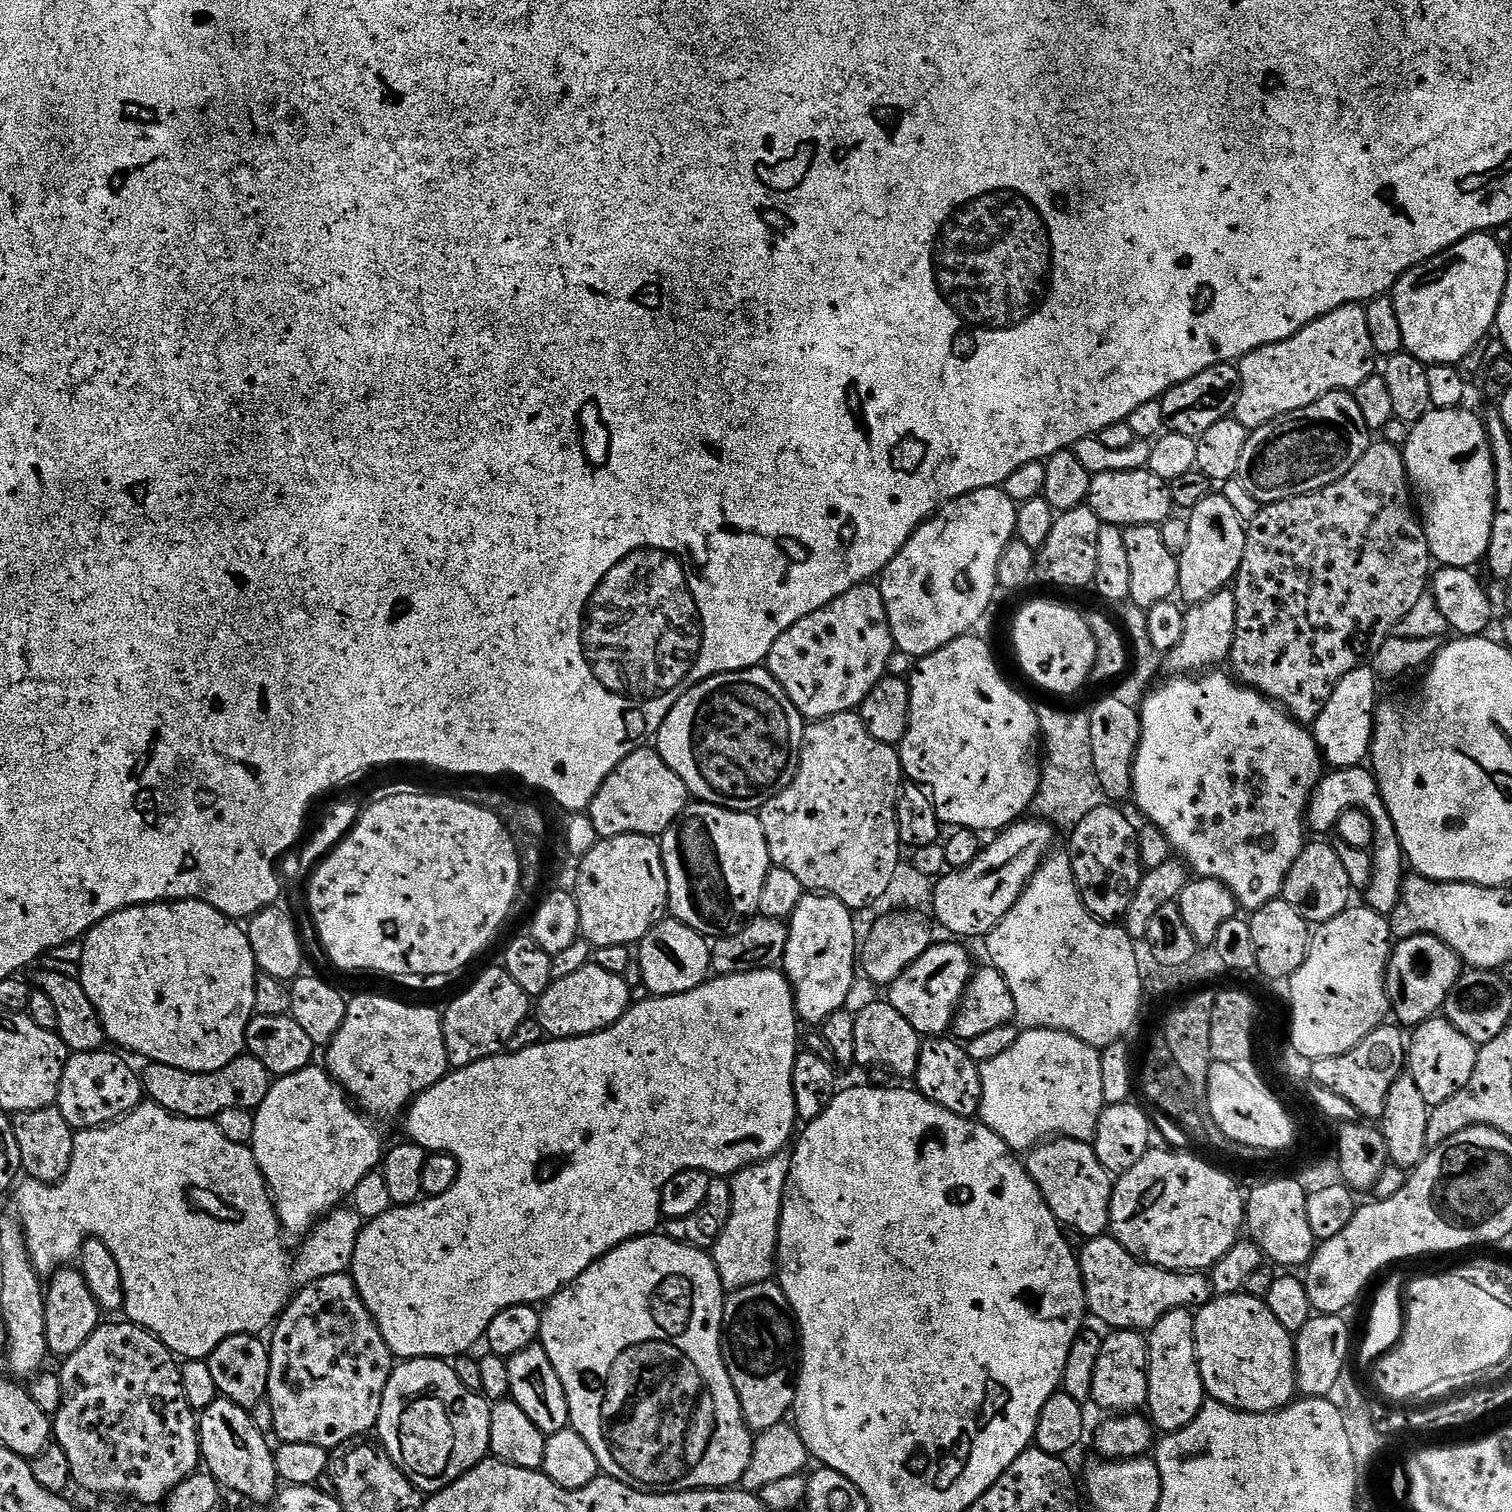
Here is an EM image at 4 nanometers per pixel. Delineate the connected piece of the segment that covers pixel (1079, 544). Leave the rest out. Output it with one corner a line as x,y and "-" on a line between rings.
1088,505
1061,513
1054,522
1052,532
1037,553
1038,580
1066,588
1091,587
1098,570
1099,536
1103,521

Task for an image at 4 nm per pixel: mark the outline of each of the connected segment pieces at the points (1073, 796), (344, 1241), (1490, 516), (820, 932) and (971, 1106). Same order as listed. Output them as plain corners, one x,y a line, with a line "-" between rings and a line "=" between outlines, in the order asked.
1043,704
1037,707
1037,712
1040,731
1050,748
1050,766
1048,768
1046,766
1041,773
1039,792
1031,807
1033,815
1055,823
1064,822
1068,824
1067,826
1078,825
1087,814
1092,814
1094,810
1103,807
1106,800
1094,766
1091,717
1085,713
1082,715
1076,712
1064,712
1052,706
1043,706
=
141,1102
133,1112
127,1112
122,1119
116,1120
112,1124
105,1124
103,1128
77,1131
74,1135
74,1154
70,1158
70,1170
66,1170
66,1174
55,1184
43,1184
31,1178
25,1179
25,1181
24,1185
21,1183
15,1189
15,1192
17,1191
17,1214
15,1213
15,1215
18,1217
20,1227
24,1230
28,1259
31,1260
40,1276
51,1277
52,1273
61,1266
71,1265
79,1257
80,1248
84,1245
85,1240
95,1238
106,1242
110,1254
114,1254
114,1262
118,1262
118,1270
122,1270
123,1315
128,1315
125,1317
131,1323
137,1324
138,1327
146,1329
147,1332
151,1332
152,1335
160,1339
173,1356
183,1358
185,1361
207,1361
208,1357
212,1355
212,1351
222,1342
226,1342
226,1338
254,1336
264,1334
264,1331
267,1333
279,1321
281,1312
292,1303
298,1286
334,1274
347,1273
351,1269
354,1250
358,1246
358,1238
364,1232
366,1223
351,1206
341,1206
336,1211
328,1213
308,1234
306,1238
308,1245
301,1250
300,1257
296,1260
301,1272
296,1272
295,1266
292,1265
291,1254
284,1249
285,1237
282,1235
276,1206
272,1203
272,1193
268,1183
264,1180
264,1175
254,1158
251,1147
247,1144
230,1142
230,1138
222,1138
222,1130
218,1130
215,1119
195,1120
185,1116
176,1116
162,1106
151,1102
=
1461,406
1457,408
1435,408
1427,412
1417,424
1411,425
1408,441
1402,444
1404,453
1404,465
1408,471
1408,479
1410,481
1411,491
1414,493
1415,503
1418,505
1418,516
1424,526
1426,534
1426,542
1428,549
1432,551
1432,559
1437,565
1446,568
1472,568
1476,563
1483,561
1487,554
1488,547
1491,542
1491,527
1494,524
1495,516
1495,463
1491,456
1491,444
1488,441
1487,430
1483,419
1472,412
1467,412
1467,407
=
806,894
790,917
782,971
796,993
796,1013
805,1025
823,1025
845,1007
858,975
857,917
833,896
=
928,1038
921,1043
916,1082
917,1089
924,1096
951,1113
968,1119
979,1115
983,1098
979,1065
970,1058
967,1049
955,1039

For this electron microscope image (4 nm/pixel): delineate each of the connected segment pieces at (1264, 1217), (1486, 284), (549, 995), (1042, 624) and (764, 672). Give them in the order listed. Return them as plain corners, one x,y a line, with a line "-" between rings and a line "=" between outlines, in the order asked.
1278,1178
1249,1191
1245,1207
1246,1228
1249,1237
1259,1245
1273,1265
1303,1267
1313,1257
1318,1241
1310,1228
1307,1201
1308,1194
1296,1178
=
1476,232
1460,240
1442,256
1435,256
1404,273
1396,282
1391,298
1396,304
1398,323
1402,330
1403,351
1418,358
1425,366
1459,365
1484,340
1487,332
1496,327
1496,315
1506,290
1506,278
1510,274
1508,256
1495,240
1495,235
=
588,964
585,968
576,968
569,976
553,979
548,987
534,1004
534,1018
542,1026
545,1037
553,1040
569,1040
579,1036
589,1036
595,1032
606,1030
614,1026
628,1012
633,1003
634,995
628,989
628,984
616,972
603,968
600,964
=
1034,600
1019,612
1012,636
1023,672
1042,689
1070,696
1091,679
1098,656
1097,642
1083,613
1048,600
=
757,666
741,672
723,672
691,688
670,710
654,737
660,757
682,778
697,801
729,808
735,812
759,813
766,802
782,794
794,782
800,769
806,720
795,708
786,690
767,667

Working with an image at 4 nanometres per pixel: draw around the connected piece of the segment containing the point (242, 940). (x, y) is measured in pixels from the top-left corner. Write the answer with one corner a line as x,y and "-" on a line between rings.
201,900
137,904
98,922
83,937
83,944
78,979
98,1014
105,1037
111,1043
113,1040
117,1049
125,1048
120,1050
187,1072
222,1070
245,1051
246,1030
256,1010
254,982
258,969
247,931
232,917

